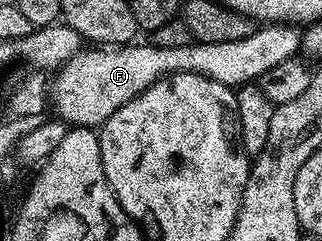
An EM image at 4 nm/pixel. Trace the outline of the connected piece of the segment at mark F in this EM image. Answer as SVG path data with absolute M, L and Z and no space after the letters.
M264 24L250 36L246 36L246 40L230 40L230 44L206 44L193 40L182 48L158 48L151 44L145 46L125 44L119 48L88 48L92 50L84 48L55 71L50 82L50 106L56 109L55 117L65 124L99 128L104 125L106 119L114 116L114 112L118 112L118 108L122 108L122 104L134 100L134 96L150 88L150 84L154 84L159 78L167 78L170 74L197 74L210 80L218 80L224 86L233 88L255 83L262 76L262 72L270 72L274 64L282 64L282 60L297 57L300 36L301 31L295 25Z

